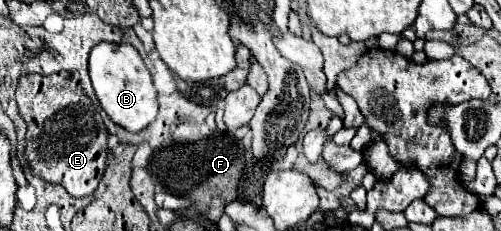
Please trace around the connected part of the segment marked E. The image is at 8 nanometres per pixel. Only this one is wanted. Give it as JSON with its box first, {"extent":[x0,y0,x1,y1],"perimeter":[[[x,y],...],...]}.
{"extent":[16,73,108,197],"perimeter":[[[54,73],[54,75],[22,75],[18,79],[16,101],[22,119],[28,125],[26,131],[26,161],[32,167],[32,173],[52,185],[62,185],[72,197],[88,197],[96,191],[98,183],[104,177],[106,161],[108,161],[108,131],[102,123],[100,113],[92,107],[90,99],[82,91],[78,73]]]}

